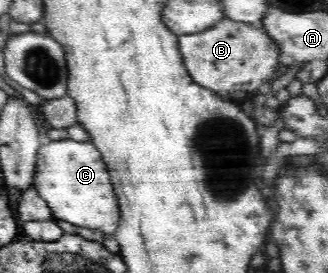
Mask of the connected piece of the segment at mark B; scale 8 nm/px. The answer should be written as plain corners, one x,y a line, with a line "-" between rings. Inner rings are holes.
225,17
208,29
179,35
178,45
186,69
193,80
217,91
225,100
241,105
257,88
276,78
281,64
281,45
275,42
263,26

